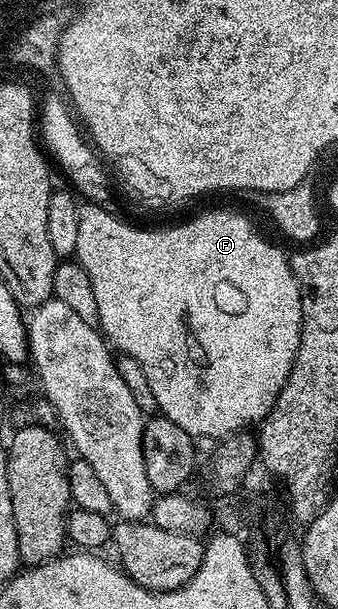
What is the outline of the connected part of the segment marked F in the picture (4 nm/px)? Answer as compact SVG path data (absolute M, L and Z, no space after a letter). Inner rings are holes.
M85 203L80 206L80 234L77 235L75 257L81 267L89 271L89 280L96 293L98 328L116 350L120 349L118 352L122 356L137 359L141 371L145 371L145 379L149 379L149 387L153 390L153 399L157 399L159 413L177 423L177 427L181 427L181 431L185 431L193 439L222 439L251 427L247 425L254 426L262 422L270 413L281 387L285 387L289 379L289 371L295 365L295 356L301 343L303 291L298 279L293 275L288 254L283 254L273 242L266 241L251 226L249 218L242 217L239 213L230 213L227 209L219 209L216 213L203 213L181 225L165 229L143 229L127 223L101 206L99 203Z

